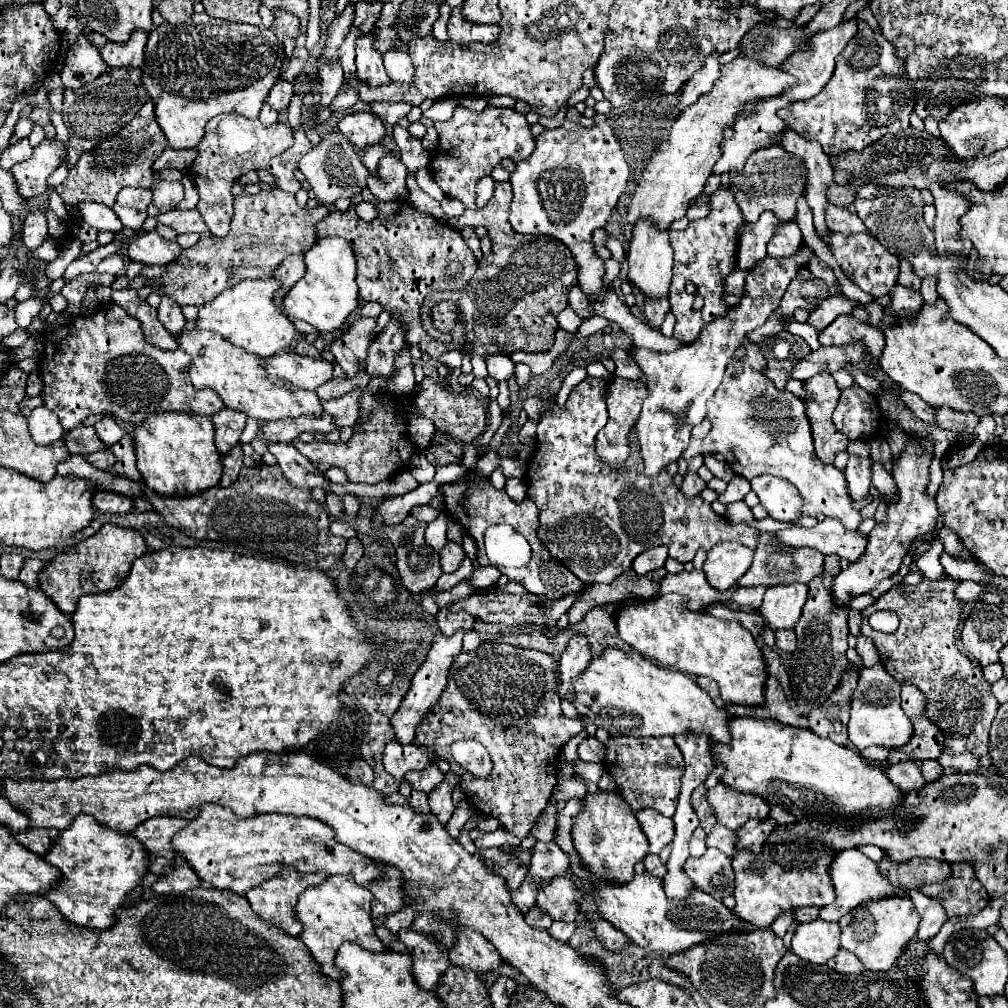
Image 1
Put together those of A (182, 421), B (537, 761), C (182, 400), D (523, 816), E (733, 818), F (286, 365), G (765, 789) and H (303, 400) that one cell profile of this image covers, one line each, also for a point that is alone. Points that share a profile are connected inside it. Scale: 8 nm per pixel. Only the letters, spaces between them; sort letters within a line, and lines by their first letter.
A
B D
C
E
F
G
H

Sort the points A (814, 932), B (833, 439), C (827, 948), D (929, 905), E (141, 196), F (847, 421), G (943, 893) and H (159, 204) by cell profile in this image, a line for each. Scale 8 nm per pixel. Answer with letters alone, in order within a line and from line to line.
A C
B
D
E
F
G
H

